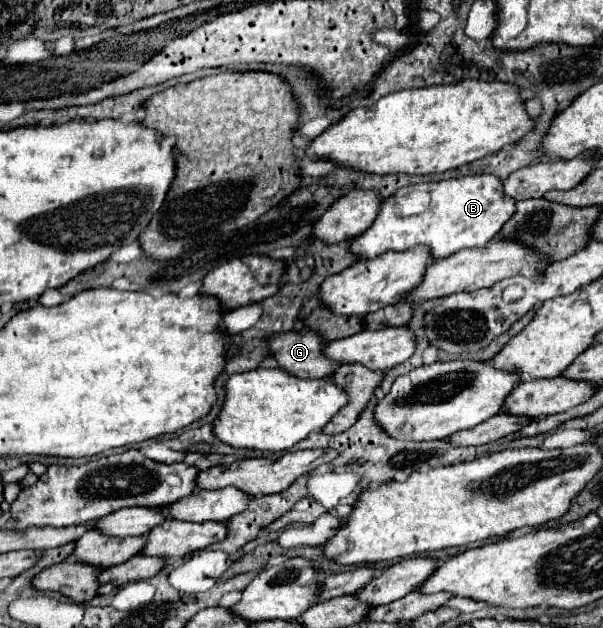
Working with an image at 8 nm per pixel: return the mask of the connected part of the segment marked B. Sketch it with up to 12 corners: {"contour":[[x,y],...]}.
{"contour":[[491,174],[403,186],[349,252],[481,248],[513,216]]}

